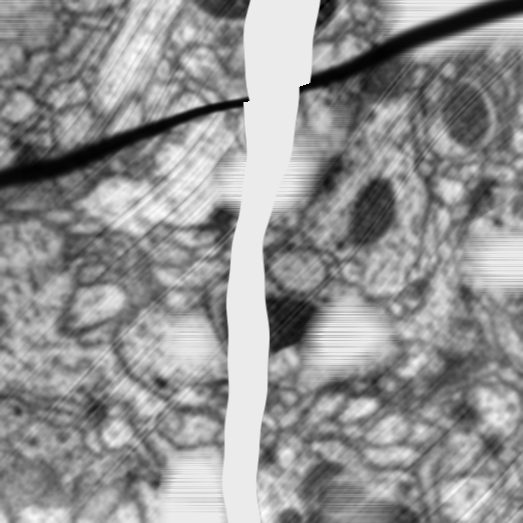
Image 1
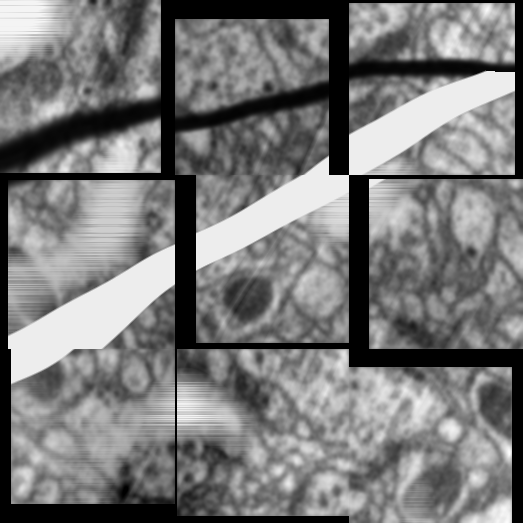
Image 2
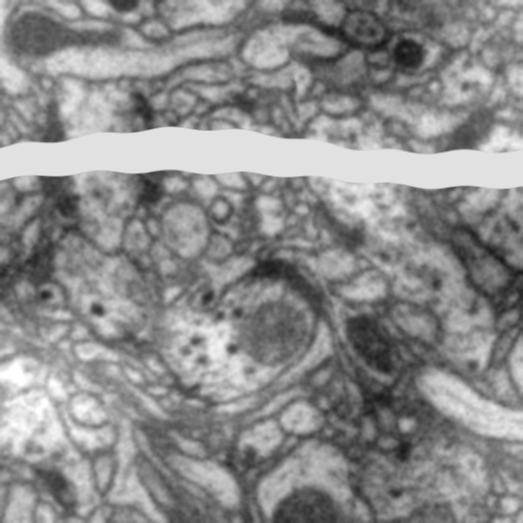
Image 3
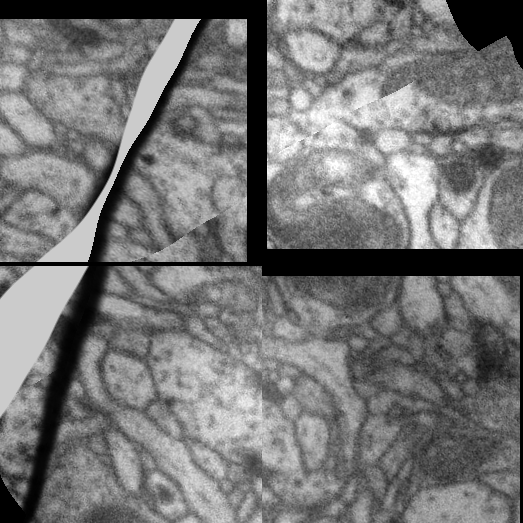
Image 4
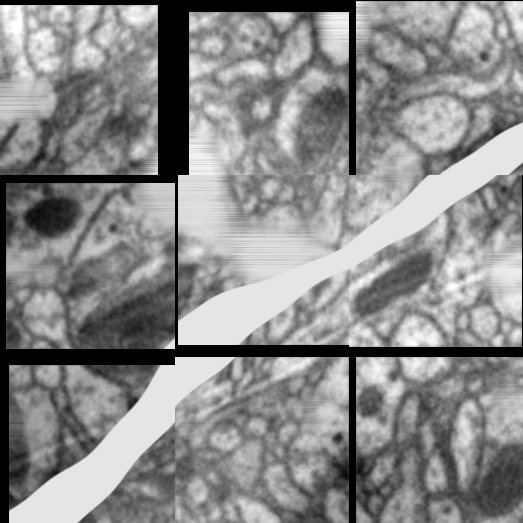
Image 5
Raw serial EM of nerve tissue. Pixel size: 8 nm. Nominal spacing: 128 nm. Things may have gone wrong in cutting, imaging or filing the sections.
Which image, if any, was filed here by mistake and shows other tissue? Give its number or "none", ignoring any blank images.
none

